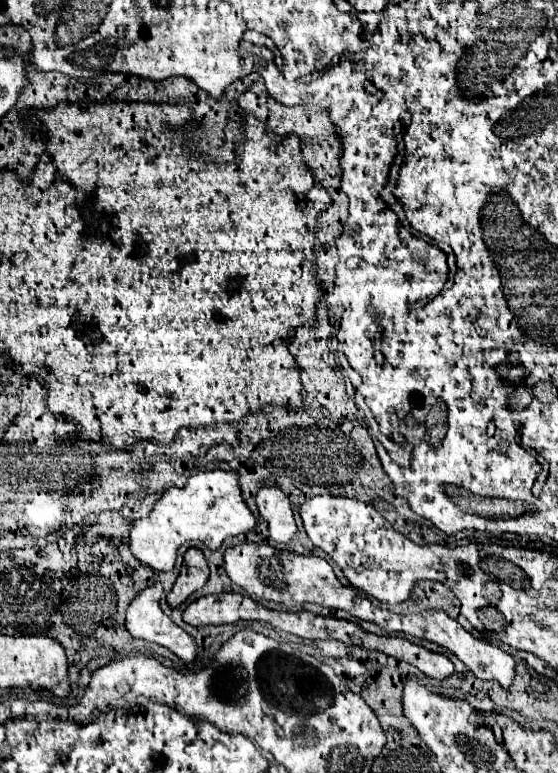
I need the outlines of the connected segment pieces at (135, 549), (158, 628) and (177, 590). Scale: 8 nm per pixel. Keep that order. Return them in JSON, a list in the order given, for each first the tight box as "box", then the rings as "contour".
[{"box":[130,471,258,571],"contour":[[[206,471],[192,475],[184,487],[168,489],[154,505],[146,519],[134,521],[130,529],[130,551],[144,565],[158,571],[172,571],[176,551],[190,541],[204,543],[208,549],[218,549],[226,537],[248,533],[258,519],[248,509],[238,485],[238,471]]]},{"box":[126,583,198,663],"contour":[[[154,583],[150,587],[146,587],[144,591],[138,593],[138,597],[130,603],[128,611],[126,611],[126,629],[130,631],[132,637],[136,639],[144,639],[144,641],[152,641],[152,643],[158,643],[162,647],[168,647],[174,655],[178,655],[182,661],[186,663],[192,663],[198,655],[198,643],[192,635],[188,635],[182,627],[178,627],[162,609],[160,609],[160,603],[158,599],[162,597],[162,585],[160,583]]]},{"box":[168,549,210,607],"contour":[[[188,549],[184,553],[184,565],[182,571],[168,595],[170,607],[180,607],[192,593],[200,591],[210,577],[210,569],[206,563],[206,557],[200,549]]]}]

